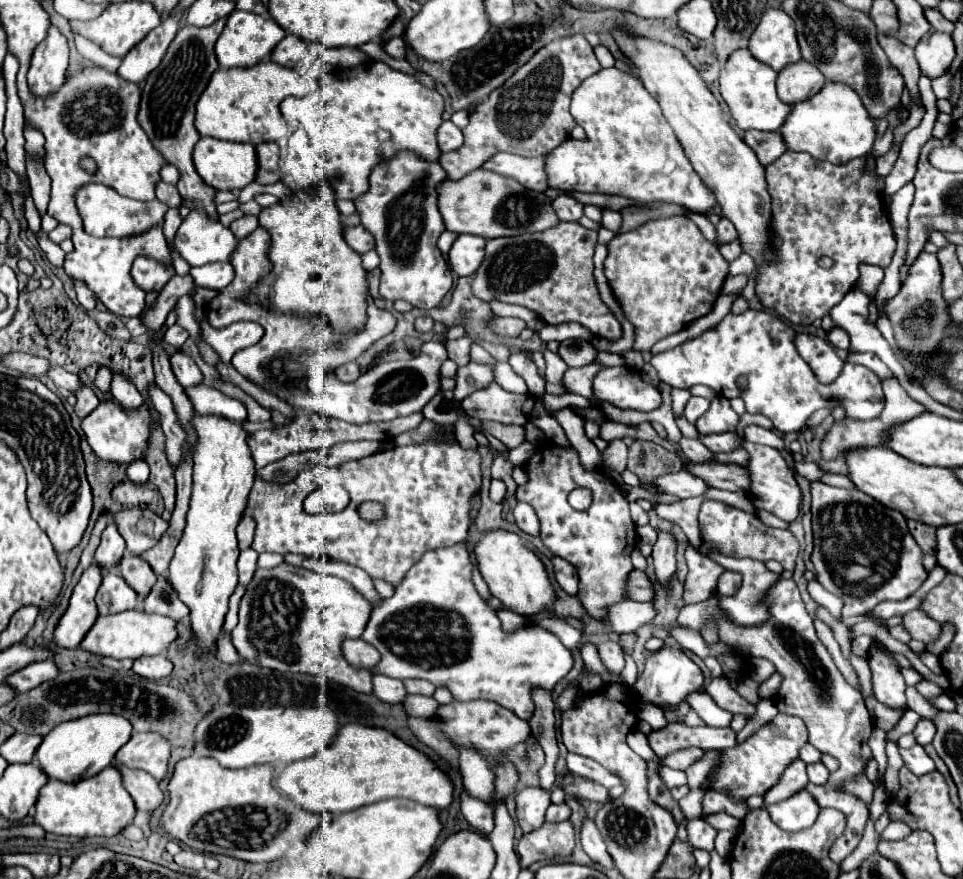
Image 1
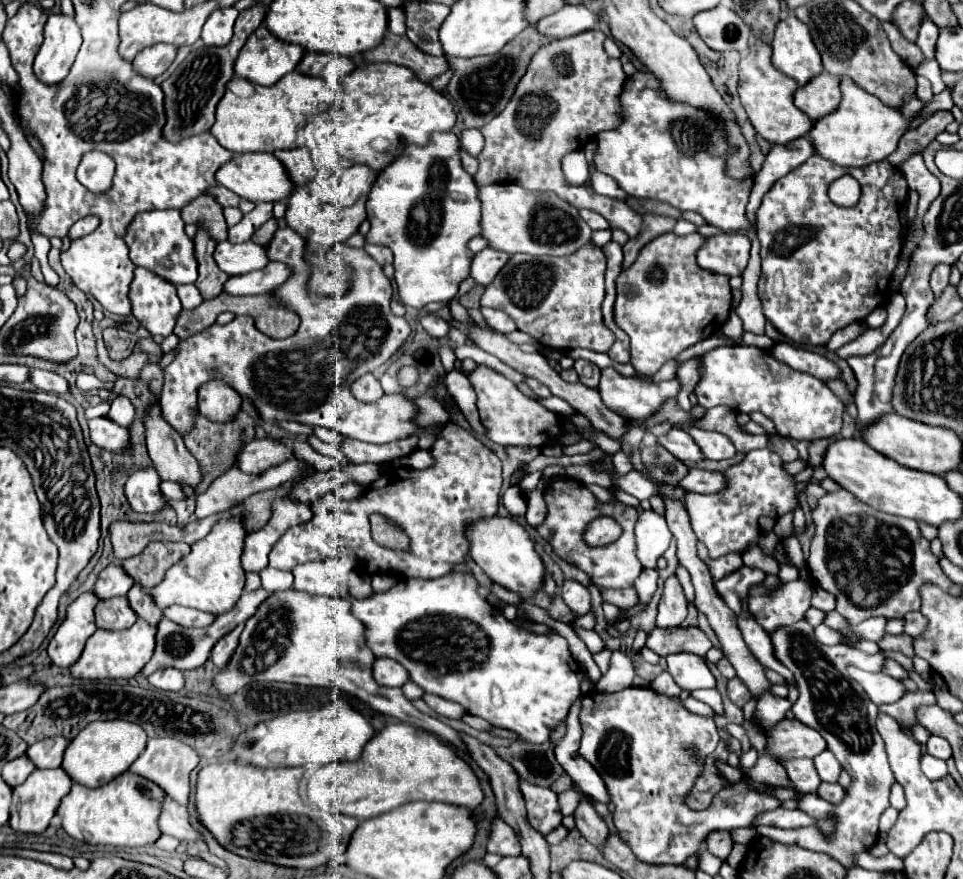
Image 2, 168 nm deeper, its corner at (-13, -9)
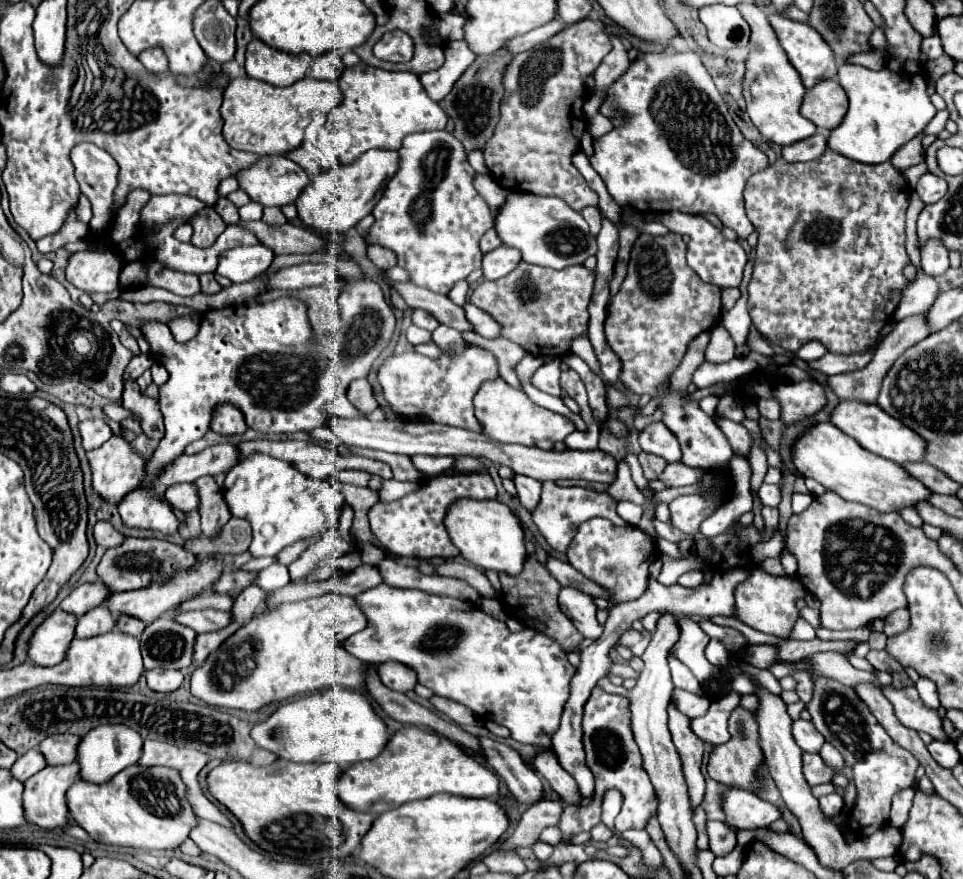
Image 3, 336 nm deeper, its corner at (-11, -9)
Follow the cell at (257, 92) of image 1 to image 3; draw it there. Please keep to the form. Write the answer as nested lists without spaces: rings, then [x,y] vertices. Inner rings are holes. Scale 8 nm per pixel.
[[[239,77],[225,89],[221,105],[221,115],[225,119],[223,135],[225,141],[239,151],[251,151],[257,155],[287,155],[289,149],[297,149],[303,143],[311,111],[331,111],[341,101],[341,89],[337,83],[329,81],[305,77],[291,87],[273,87],[265,81]]]

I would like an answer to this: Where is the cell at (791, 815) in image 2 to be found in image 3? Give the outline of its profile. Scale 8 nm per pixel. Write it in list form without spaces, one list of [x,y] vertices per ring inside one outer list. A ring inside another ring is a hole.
[[[729,787],[721,793],[725,821],[735,829],[759,829],[769,827],[781,817],[779,809],[755,793]]]

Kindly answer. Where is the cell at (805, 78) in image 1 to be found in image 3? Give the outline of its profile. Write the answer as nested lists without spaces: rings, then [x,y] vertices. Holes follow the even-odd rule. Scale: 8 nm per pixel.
[[[825,79],[807,91],[801,105],[801,115],[813,121],[819,129],[835,129],[847,113],[847,95],[835,79]]]

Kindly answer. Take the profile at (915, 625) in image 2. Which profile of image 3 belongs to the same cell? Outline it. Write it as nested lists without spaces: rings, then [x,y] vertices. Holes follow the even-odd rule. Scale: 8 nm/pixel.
[[[897,609],[889,617],[885,617],[883,633],[887,637],[891,637],[891,635],[897,635],[897,633],[905,631],[907,627],[909,627],[909,611],[907,609]]]

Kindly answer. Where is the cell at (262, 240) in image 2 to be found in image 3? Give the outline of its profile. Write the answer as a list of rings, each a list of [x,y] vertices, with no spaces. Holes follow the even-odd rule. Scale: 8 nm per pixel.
[[[265,207],[265,209],[263,209],[263,219],[265,219],[267,223],[277,223],[277,225],[287,221],[279,207]]]

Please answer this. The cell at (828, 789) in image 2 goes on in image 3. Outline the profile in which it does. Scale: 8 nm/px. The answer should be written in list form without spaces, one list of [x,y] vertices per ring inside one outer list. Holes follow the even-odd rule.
[[[833,793],[833,795],[825,795],[819,799],[821,803],[821,809],[827,817],[835,817],[843,811],[843,797],[839,793]]]

